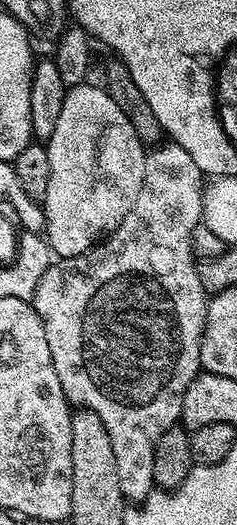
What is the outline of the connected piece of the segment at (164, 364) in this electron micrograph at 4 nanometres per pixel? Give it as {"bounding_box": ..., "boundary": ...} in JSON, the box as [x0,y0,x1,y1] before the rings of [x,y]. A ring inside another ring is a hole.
{"bounding_box":[31,142,207,502],"boundary":[[[172,142],[162,143],[154,147],[145,158],[145,177],[143,178],[143,190],[139,190],[139,198],[135,198],[135,206],[123,218],[123,222],[114,232],[108,233],[100,242],[93,245],[89,251],[78,256],[66,256],[50,263],[49,269],[39,278],[39,286],[35,286],[35,294],[31,298],[34,310],[38,312],[43,326],[46,328],[47,343],[51,350],[51,360],[62,383],[63,394],[70,405],[89,408],[95,414],[99,414],[100,421],[107,428],[107,434],[111,438],[111,446],[115,450],[115,462],[119,466],[119,486],[121,492],[129,502],[143,502],[154,491],[153,463],[155,462],[155,442],[159,442],[159,434],[174,427],[181,419],[181,407],[183,406],[183,394],[187,386],[197,377],[201,367],[201,335],[205,329],[205,306],[207,293],[199,282],[197,264],[191,250],[191,234],[195,226],[202,223],[201,201],[203,199],[203,173],[199,166],[183,146]]]}

